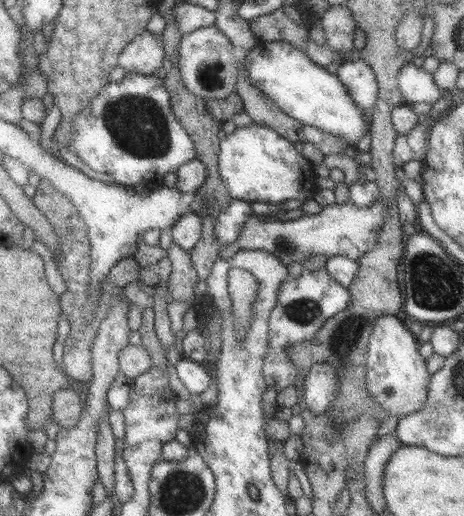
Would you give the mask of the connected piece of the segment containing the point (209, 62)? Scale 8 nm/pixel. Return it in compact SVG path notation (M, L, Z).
M214 25L201 27L193 33L182 35L178 43L178 70L187 92L201 97L204 101L225 99L234 94L241 63L233 55L233 47L227 37L220 33Z

